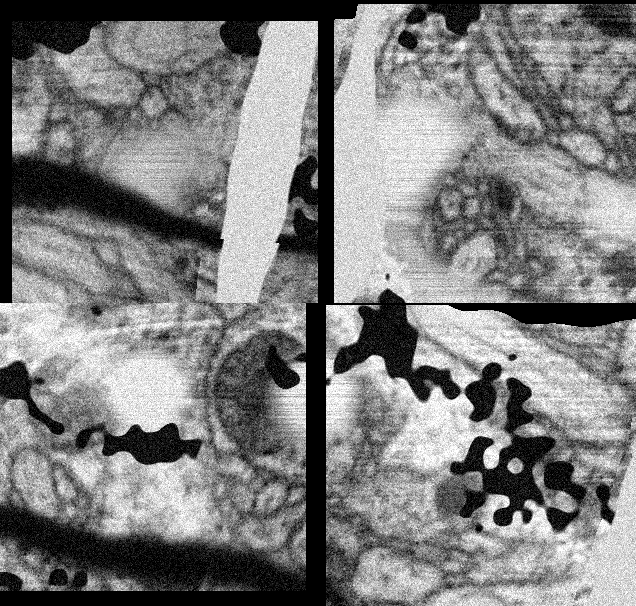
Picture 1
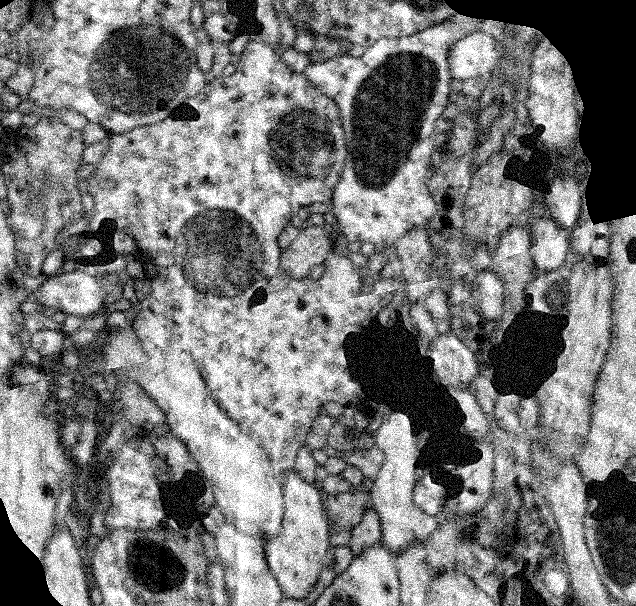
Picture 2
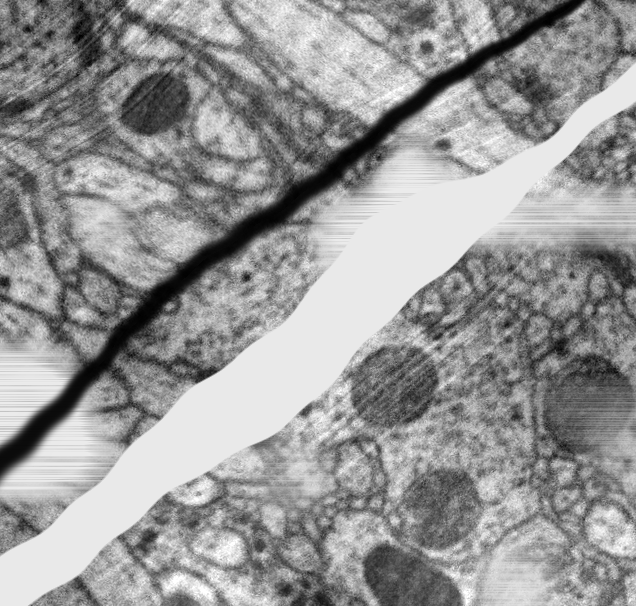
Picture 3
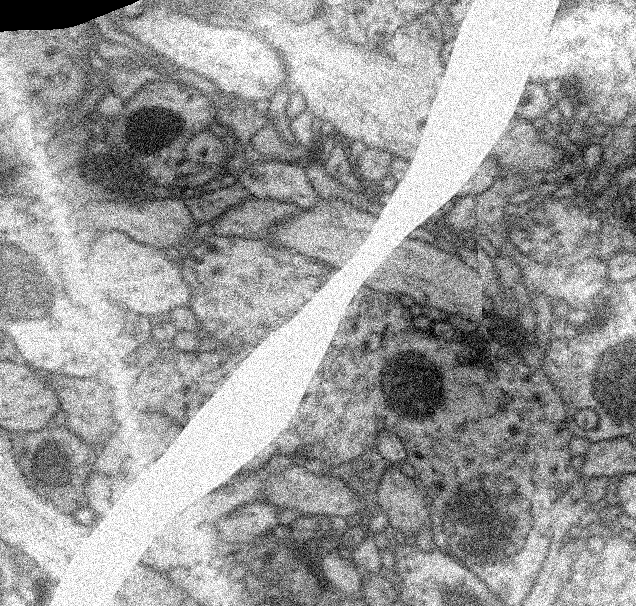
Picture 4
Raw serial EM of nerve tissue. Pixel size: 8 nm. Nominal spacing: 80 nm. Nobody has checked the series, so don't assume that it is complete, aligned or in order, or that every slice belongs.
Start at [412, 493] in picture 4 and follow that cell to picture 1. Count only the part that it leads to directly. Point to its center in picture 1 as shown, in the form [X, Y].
[34, 476]

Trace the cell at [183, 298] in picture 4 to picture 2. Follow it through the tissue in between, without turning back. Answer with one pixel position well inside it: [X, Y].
[296, 555]

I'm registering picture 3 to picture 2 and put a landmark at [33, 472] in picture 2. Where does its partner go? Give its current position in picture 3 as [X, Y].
[293, 46]

